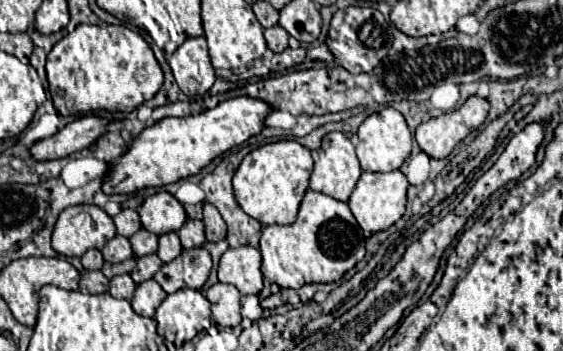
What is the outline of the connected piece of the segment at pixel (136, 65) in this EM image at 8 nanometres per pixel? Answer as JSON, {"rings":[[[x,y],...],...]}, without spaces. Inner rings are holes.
{"rings":[[[77,25],[77,29],[63,37],[47,55],[47,79],[55,109],[61,115],[73,115],[99,109],[131,111],[159,91],[163,83],[163,71],[151,47],[139,33],[123,25]]]}

